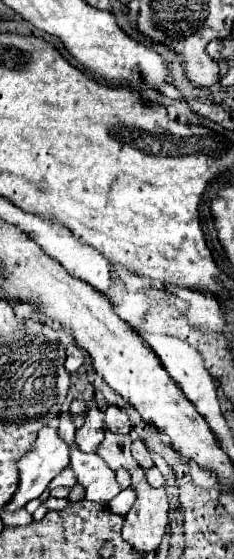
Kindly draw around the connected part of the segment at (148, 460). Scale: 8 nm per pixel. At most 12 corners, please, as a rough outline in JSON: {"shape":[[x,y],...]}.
{"shape":[[142,439],[132,443],[132,457],[148,469],[154,465]]}

